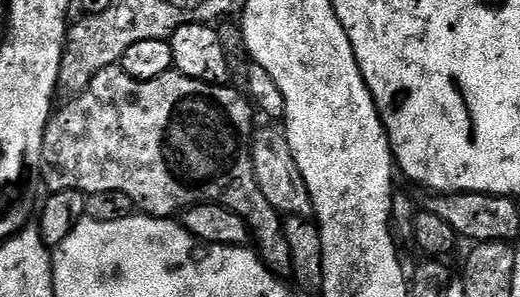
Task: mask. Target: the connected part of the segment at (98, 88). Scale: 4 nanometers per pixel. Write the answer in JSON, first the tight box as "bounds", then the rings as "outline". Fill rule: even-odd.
{"bounds":[40,65,292,276],"outline":[[[121,65],[109,66],[100,72],[96,72],[94,77],[83,90],[77,91],[73,95],[71,102],[66,102],[57,107],[51,113],[50,122],[44,132],[44,144],[42,145],[42,165],[40,167],[40,178],[46,181],[47,191],[55,190],[78,190],[82,194],[99,194],[100,192],[124,192],[134,202],[135,207],[141,213],[148,214],[152,218],[169,218],[173,219],[179,212],[185,212],[192,206],[198,206],[202,202],[211,202],[217,206],[228,208],[236,212],[249,228],[252,235],[253,245],[260,255],[266,267],[273,274],[286,276],[291,273],[290,265],[292,256],[288,248],[288,240],[284,236],[282,227],[283,219],[278,211],[268,204],[268,199],[264,197],[264,192],[260,192],[260,184],[256,184],[256,176],[252,168],[252,155],[250,155],[250,143],[252,141],[252,125],[250,121],[256,115],[255,107],[252,105],[249,97],[241,89],[233,90],[233,85],[213,86],[200,80],[192,80],[188,76],[179,74],[177,70],[170,69],[164,76],[156,76],[156,80],[147,82],[137,82],[132,76],[128,76],[122,71]]]}

